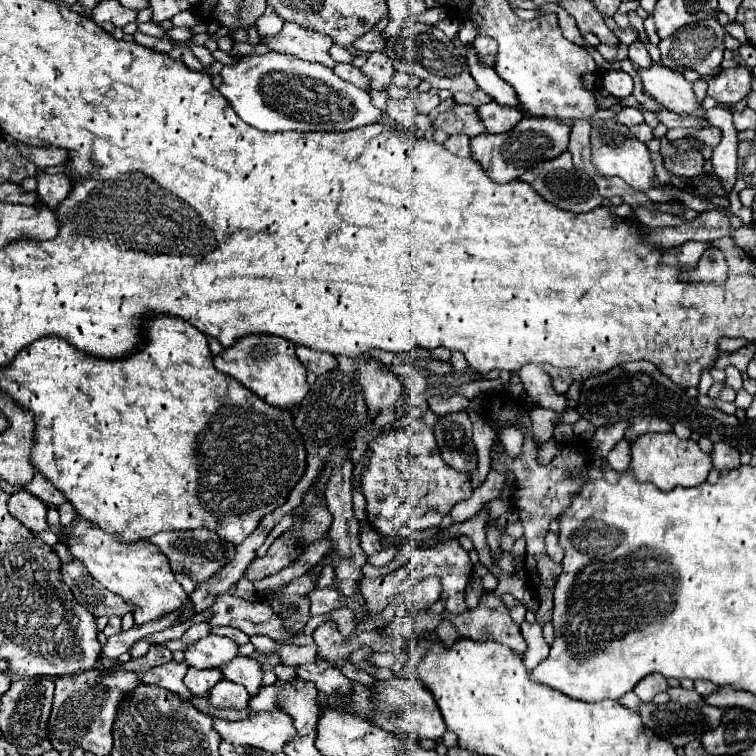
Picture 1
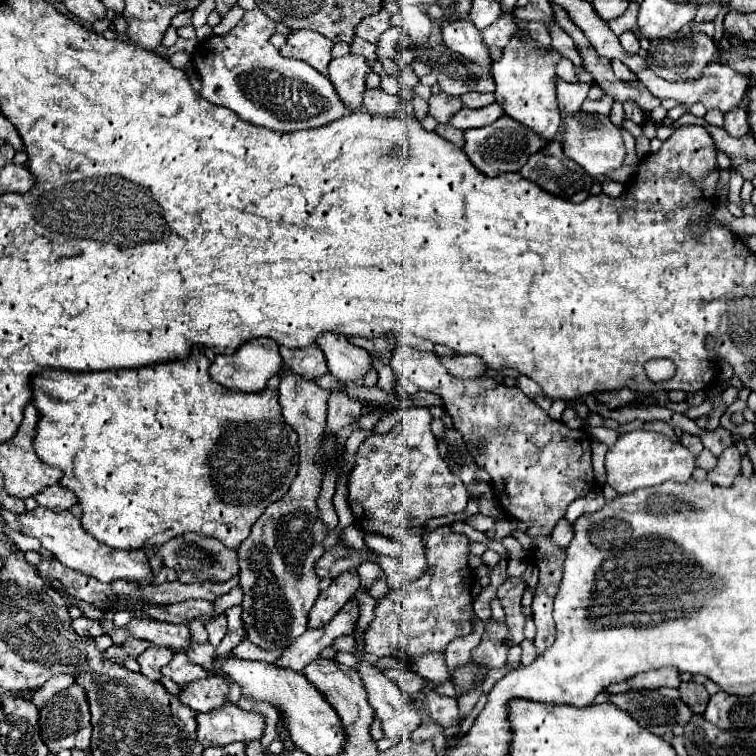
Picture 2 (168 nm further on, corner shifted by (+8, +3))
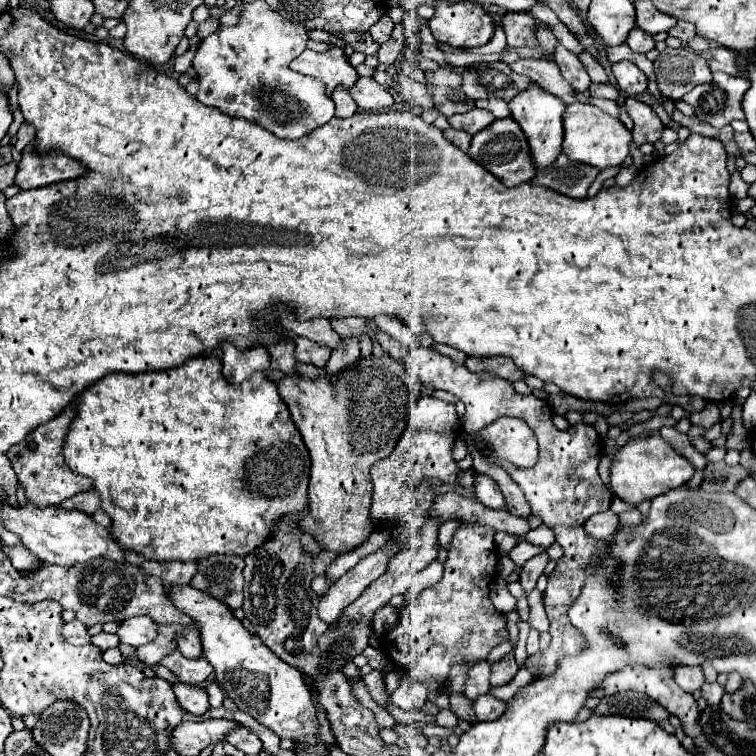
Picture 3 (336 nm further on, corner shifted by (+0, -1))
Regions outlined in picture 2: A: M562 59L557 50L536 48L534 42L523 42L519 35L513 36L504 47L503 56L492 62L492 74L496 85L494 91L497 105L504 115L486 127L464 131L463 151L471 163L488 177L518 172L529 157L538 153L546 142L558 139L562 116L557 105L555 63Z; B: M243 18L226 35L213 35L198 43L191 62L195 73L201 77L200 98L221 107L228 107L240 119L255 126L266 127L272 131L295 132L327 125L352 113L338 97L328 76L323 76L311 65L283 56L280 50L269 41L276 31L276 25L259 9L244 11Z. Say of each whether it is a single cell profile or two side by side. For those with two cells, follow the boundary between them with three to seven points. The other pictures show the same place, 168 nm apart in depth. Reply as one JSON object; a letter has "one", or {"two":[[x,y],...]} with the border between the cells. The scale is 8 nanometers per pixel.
{"A":{"two":[[504,114],[531,128],[545,142]]},"B":"one"}

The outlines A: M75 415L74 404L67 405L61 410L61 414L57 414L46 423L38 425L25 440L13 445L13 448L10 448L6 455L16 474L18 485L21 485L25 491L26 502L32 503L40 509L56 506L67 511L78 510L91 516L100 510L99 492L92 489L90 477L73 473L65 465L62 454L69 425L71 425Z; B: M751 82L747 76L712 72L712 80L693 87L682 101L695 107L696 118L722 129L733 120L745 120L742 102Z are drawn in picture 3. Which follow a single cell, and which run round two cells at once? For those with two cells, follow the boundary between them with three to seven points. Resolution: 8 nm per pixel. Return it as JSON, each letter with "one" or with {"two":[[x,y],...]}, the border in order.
{"A":{"two":[[91,489],[88,488],[68,496],[56,506]]},"B":"one"}

